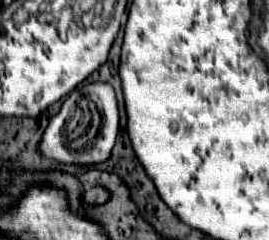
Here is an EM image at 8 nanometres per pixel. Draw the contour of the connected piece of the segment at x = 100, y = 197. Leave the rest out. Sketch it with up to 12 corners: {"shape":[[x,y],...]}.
{"shape":[[104,185],[84,191],[88,203],[106,203],[110,193]]}

